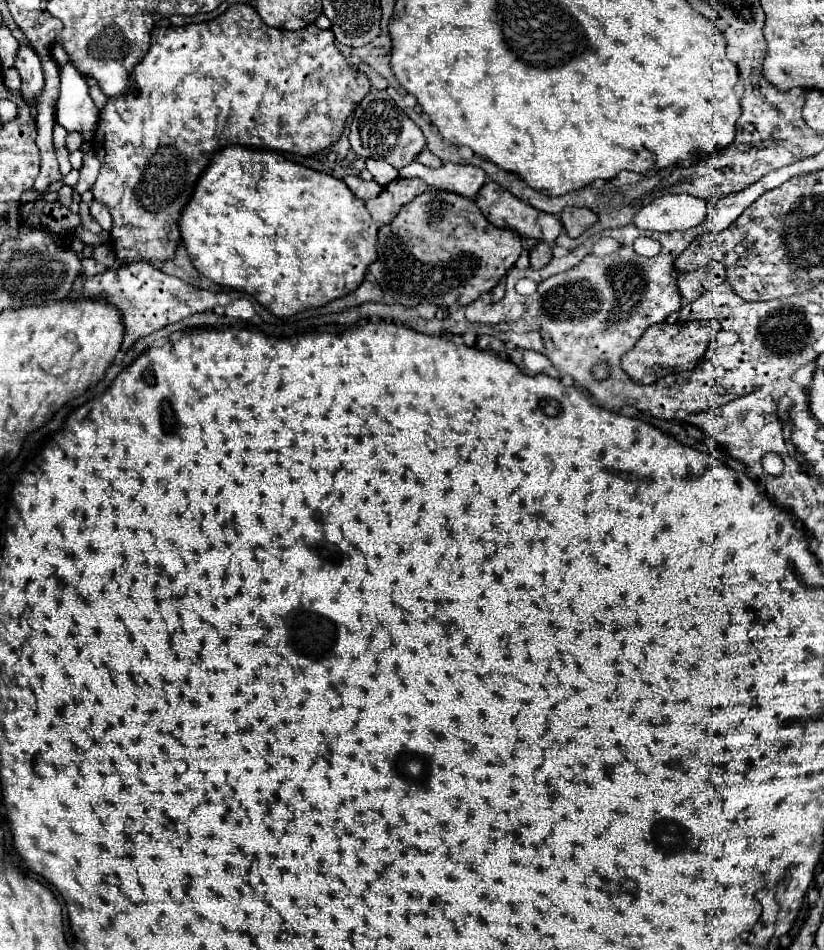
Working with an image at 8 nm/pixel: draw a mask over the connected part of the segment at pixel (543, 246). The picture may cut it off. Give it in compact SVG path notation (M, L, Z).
M538 243L536 247L530 249L530 267L532 269L540 269L544 267L548 261L552 259L552 247L548 243Z

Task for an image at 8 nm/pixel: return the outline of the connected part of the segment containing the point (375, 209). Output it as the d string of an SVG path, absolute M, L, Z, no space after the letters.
M394 179L382 189L378 197L366 201L366 209L370 211L376 223L388 225L392 223L392 217L396 217L402 205L406 205L408 201L414 201L420 193L426 193L426 191L428 191L428 185L420 179Z

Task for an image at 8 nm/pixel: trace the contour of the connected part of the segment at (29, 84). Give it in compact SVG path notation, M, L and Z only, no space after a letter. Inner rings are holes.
M22 45L16 57L16 69L22 77L20 93L28 105L36 107L36 97L40 97L44 89L44 73L40 67L40 59L32 47Z

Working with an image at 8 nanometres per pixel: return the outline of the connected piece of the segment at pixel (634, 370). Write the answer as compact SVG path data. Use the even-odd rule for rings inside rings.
M678 321L674 325L670 323L658 323L654 327L648 327L644 331L644 335L640 337L640 341L622 357L622 369L626 371L626 375L640 385L652 385L654 381L670 375L670 373L680 373L680 371L692 371L702 359L708 343L716 337L720 325L716 321Z

